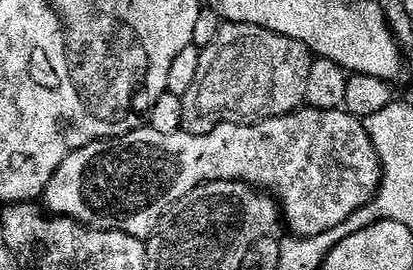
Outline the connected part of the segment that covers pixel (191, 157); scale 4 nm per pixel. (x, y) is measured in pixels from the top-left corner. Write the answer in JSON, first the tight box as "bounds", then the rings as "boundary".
{"bounds":[43,106,381,241],"boundary":[[[306,106],[291,115],[263,119],[259,123],[224,123],[206,135],[188,135],[182,130],[170,135],[155,133],[155,129],[145,125],[140,131],[132,131],[120,139],[100,139],[98,143],[72,151],[67,161],[59,165],[55,177],[51,177],[43,203],[54,216],[62,219],[74,219],[85,227],[100,231],[127,233],[145,241],[157,230],[164,215],[180,199],[187,197],[187,193],[204,183],[236,179],[276,196],[284,222],[289,222],[293,230],[290,232],[304,237],[316,235],[321,230],[335,229],[335,225],[347,221],[351,213],[367,205],[381,182],[381,162],[373,150],[364,122],[344,109],[320,111]]]}

